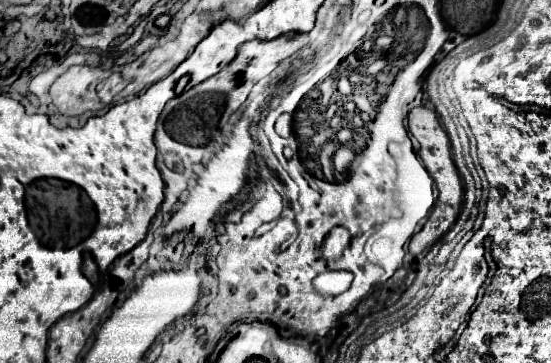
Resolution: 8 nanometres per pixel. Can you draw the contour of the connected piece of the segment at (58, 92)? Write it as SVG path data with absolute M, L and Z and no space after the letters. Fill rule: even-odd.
M77 65L71 67L67 73L63 73L53 85L51 85L51 103L61 115L77 117L85 111L99 111L105 105L97 97L95 91L95 75L91 67Z

